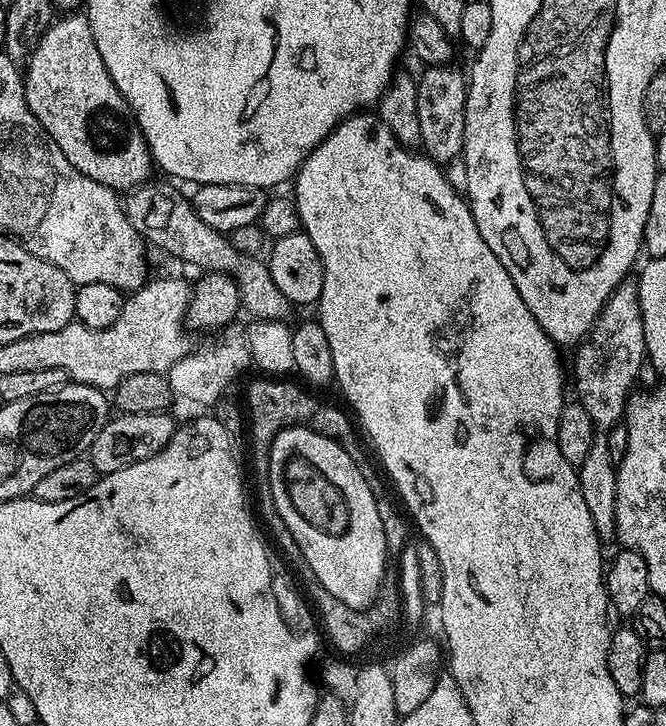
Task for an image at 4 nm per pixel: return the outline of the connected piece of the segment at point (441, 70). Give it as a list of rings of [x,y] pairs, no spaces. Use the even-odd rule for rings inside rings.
[[[437,64],[435,66],[428,66],[423,69],[424,73],[419,73],[416,89],[418,90],[418,130],[420,131],[419,147],[422,149],[423,155],[429,156],[433,162],[441,166],[448,166],[451,160],[459,161],[464,150],[464,131],[466,130],[466,98],[468,97],[468,86],[466,83],[465,73],[460,73],[456,66],[449,66],[447,64]]]

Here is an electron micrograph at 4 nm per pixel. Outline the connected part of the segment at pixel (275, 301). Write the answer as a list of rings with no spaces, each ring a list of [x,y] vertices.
[[[164,183],[168,184],[139,184],[123,197],[124,213],[126,218],[130,218],[130,226],[134,226],[134,230],[138,230],[141,238],[151,247],[153,244],[199,270],[224,272],[232,276],[240,291],[243,311],[249,312],[249,317],[287,321],[288,315],[294,312],[294,305],[288,301],[286,294],[282,294],[282,290],[278,290],[278,286],[274,286],[274,278],[270,278],[267,263],[256,256],[239,252],[225,233],[206,226],[206,222],[198,218],[191,199],[187,195],[183,196],[175,183]]]

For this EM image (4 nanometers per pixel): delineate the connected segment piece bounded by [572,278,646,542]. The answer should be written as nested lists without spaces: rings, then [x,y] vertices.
[[[635,279],[623,280],[610,294],[604,308],[598,314],[594,326],[587,336],[580,341],[575,349],[576,361],[572,364],[572,376],[576,379],[575,399],[584,407],[586,414],[590,414],[590,422],[594,426],[594,442],[590,446],[590,454],[586,454],[586,462],[578,465],[582,499],[590,510],[590,518],[594,518],[594,530],[598,530],[601,541],[611,541],[616,535],[616,519],[614,506],[616,505],[616,464],[610,458],[608,449],[608,435],[614,426],[624,418],[624,408],[628,404],[628,397],[634,391],[632,383],[640,372],[640,367],[646,364],[646,338],[642,330],[642,310],[640,309],[640,295],[638,283]]]

